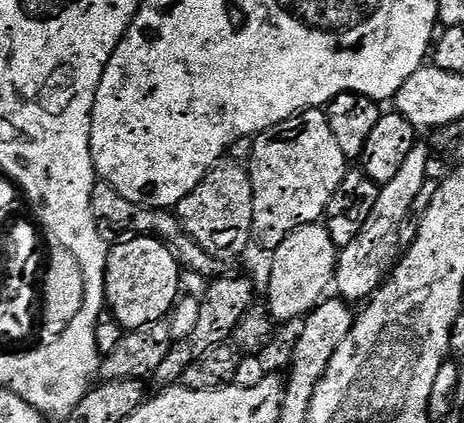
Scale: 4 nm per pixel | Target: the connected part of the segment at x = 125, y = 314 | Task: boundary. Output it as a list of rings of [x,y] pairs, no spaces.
[[[131,236],[112,245],[107,268],[103,271],[105,306],[127,330],[136,330],[150,322],[162,322],[179,298],[181,263],[161,240]]]

